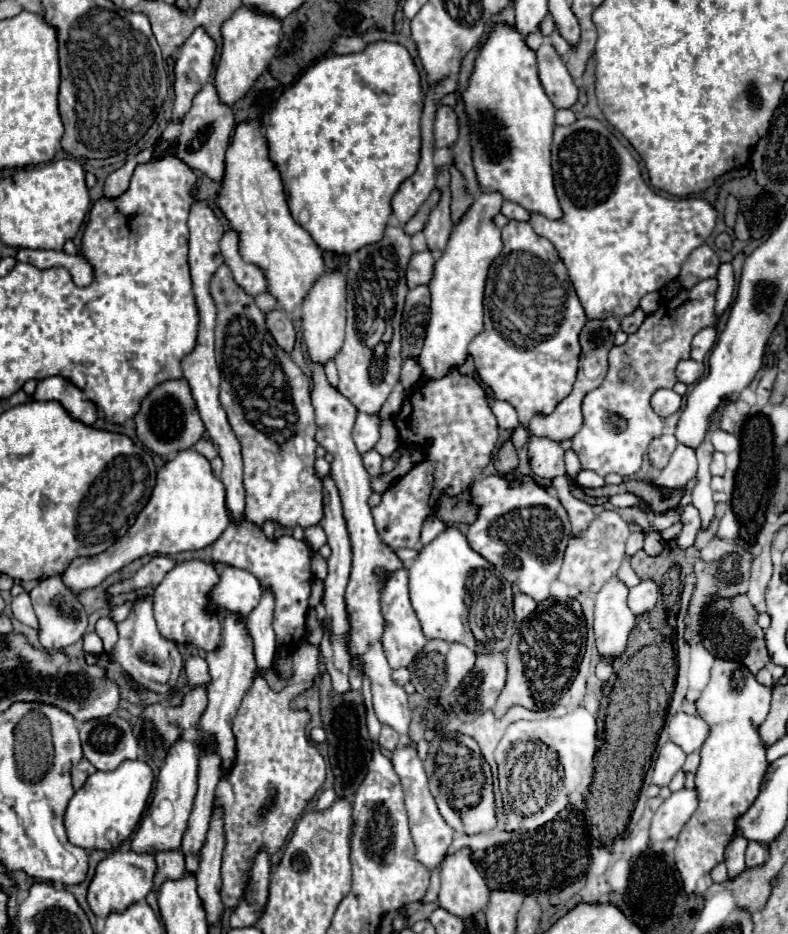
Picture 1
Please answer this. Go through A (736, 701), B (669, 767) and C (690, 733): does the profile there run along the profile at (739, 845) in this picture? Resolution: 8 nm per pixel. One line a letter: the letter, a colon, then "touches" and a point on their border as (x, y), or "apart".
A: touches (725, 848)
B: apart
C: apart

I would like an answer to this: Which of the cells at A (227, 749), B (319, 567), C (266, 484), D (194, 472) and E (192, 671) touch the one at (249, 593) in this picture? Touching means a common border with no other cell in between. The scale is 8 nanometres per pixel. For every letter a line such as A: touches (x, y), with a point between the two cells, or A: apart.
A: touches (236, 613)
B: apart
C: apart
D: apart
E: apart

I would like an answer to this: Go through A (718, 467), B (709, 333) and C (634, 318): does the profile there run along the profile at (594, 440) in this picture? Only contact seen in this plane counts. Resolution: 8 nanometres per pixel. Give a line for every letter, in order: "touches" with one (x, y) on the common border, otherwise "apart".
A: apart
B: touches (695, 335)
C: touches (639, 325)

